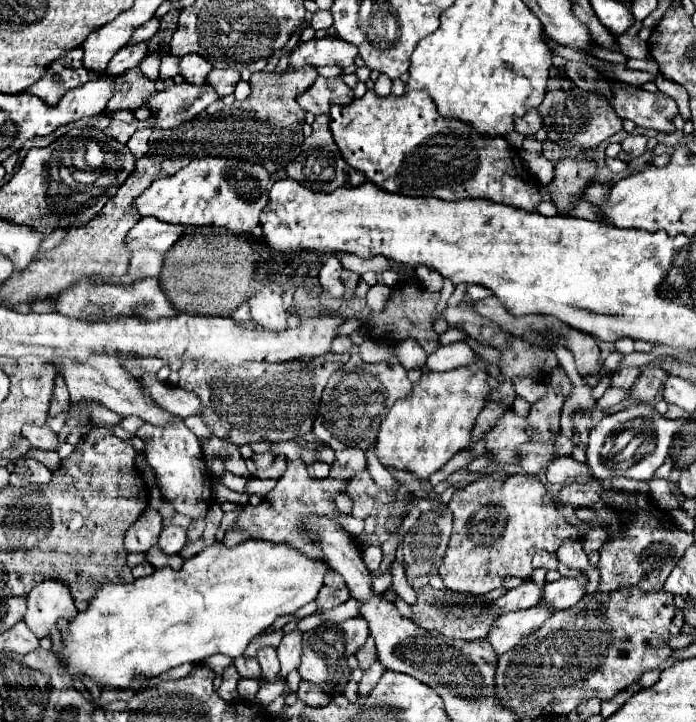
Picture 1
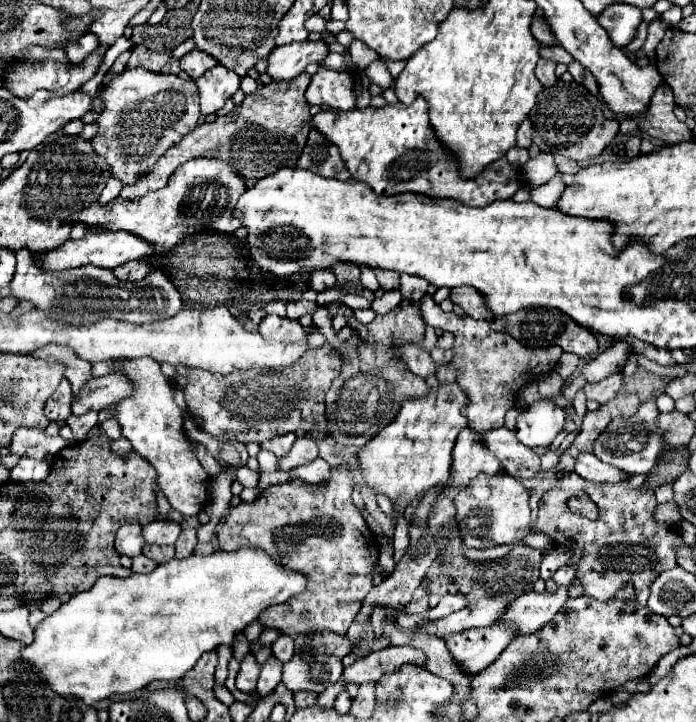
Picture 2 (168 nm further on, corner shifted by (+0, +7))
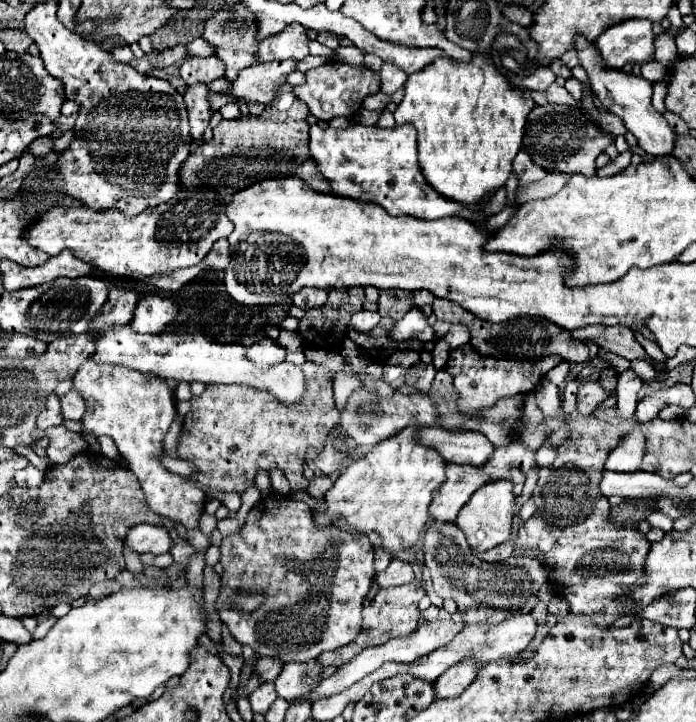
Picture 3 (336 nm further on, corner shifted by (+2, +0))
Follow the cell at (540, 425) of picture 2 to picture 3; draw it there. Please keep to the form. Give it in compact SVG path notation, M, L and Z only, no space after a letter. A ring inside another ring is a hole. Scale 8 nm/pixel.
M511 441L509 445L497 447L483 469L489 471L491 479L509 479L509 467L529 469L533 465L535 465L535 451L521 441Z

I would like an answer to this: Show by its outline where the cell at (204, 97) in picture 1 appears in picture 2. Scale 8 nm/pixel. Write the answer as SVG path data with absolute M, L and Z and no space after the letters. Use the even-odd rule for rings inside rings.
M143 66L125 68L115 78L105 80L99 100L103 110L95 120L97 134L91 138L91 146L105 160L107 172L125 186L151 172L159 156L191 132L201 116L197 84L193 80L181 80L175 74L155 74Z

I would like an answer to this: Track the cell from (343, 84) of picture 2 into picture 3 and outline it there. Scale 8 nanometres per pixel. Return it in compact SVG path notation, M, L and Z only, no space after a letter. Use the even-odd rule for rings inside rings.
M329 61L321 67L315 67L315 69L309 69L307 73L307 81L299 87L295 87L295 95L309 105L309 111L311 115L315 115L317 119L321 121L329 121L333 117L353 117L361 105L363 105L363 99L371 93L377 93L379 91L379 75L373 73L371 69L367 67L351 67L345 63L339 61Z

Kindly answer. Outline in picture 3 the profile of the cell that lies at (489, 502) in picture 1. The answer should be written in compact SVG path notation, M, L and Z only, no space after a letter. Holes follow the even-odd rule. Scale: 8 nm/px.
M507 479L489 481L477 493L473 493L473 497L469 499L469 503L465 503L465 507L461 507L455 523L457 523L457 527L461 527L461 531L467 537L467 543L473 549L487 551L487 549L493 549L493 547L505 543L511 537L511 523L515 517L513 505L515 505L513 483Z

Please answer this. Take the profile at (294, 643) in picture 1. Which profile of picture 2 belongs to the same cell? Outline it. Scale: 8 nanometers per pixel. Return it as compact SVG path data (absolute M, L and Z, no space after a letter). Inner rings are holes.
M279 636L273 644L271 644L271 650L273 650L273 656L279 660L279 662L287 662L287 660L291 660L291 656L293 656L293 640L289 638L289 636Z

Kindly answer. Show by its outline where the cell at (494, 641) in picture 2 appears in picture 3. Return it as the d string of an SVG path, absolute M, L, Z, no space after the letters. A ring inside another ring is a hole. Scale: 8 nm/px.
M465 659L459 661L457 665L449 667L437 681L435 681L435 695L437 699L447 699L447 697L457 697L461 695L477 677L477 667L479 663L475 659Z

